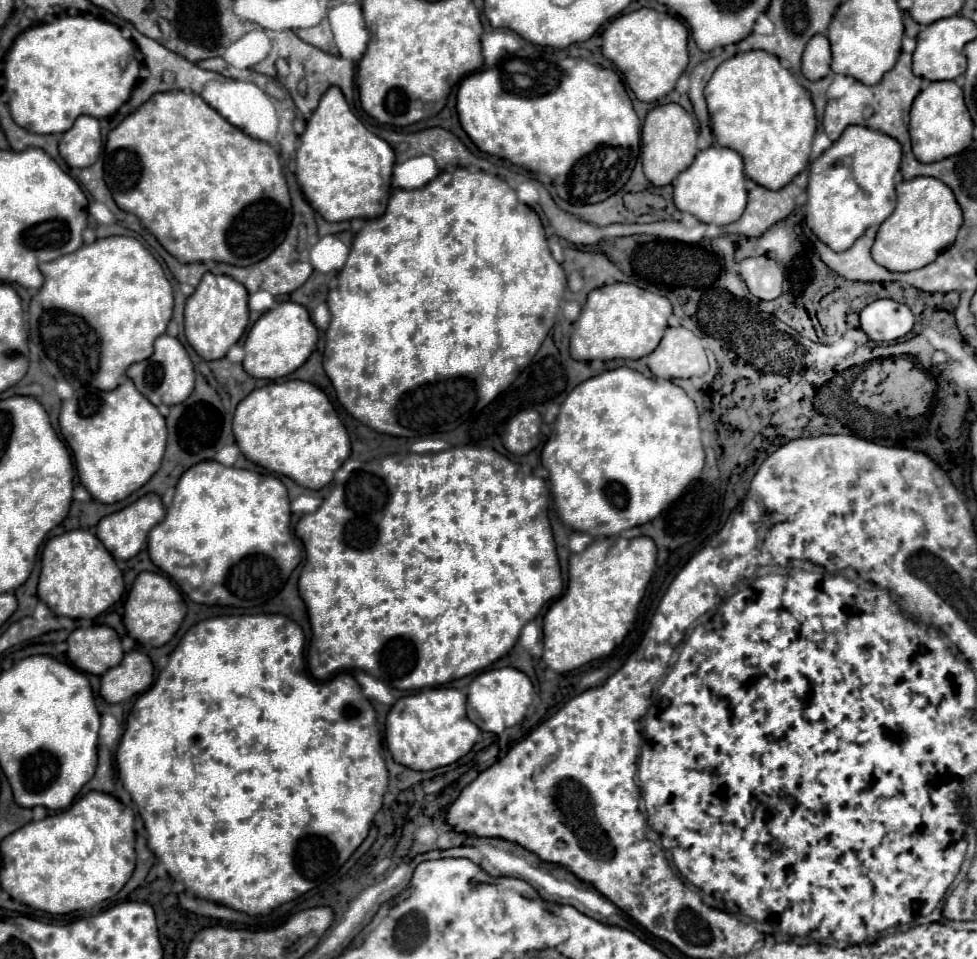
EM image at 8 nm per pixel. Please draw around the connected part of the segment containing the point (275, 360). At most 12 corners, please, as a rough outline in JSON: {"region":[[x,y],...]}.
{"region":[[285,301],[245,339],[257,379],[299,369],[317,345],[307,309]]}

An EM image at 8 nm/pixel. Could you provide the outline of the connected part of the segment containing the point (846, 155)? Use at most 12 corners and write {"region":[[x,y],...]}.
{"region":[[851,125],[809,169],[807,227],[849,249],[895,209],[901,145]]}

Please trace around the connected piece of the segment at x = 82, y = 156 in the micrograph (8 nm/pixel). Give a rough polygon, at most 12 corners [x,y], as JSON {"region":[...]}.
{"region":[[83,115],[63,133],[69,167],[91,167],[101,153],[101,127]]}

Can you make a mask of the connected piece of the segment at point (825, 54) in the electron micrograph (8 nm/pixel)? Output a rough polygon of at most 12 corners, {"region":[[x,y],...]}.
{"region":[[815,35],[803,51],[803,75],[809,81],[831,73],[831,47]]}

